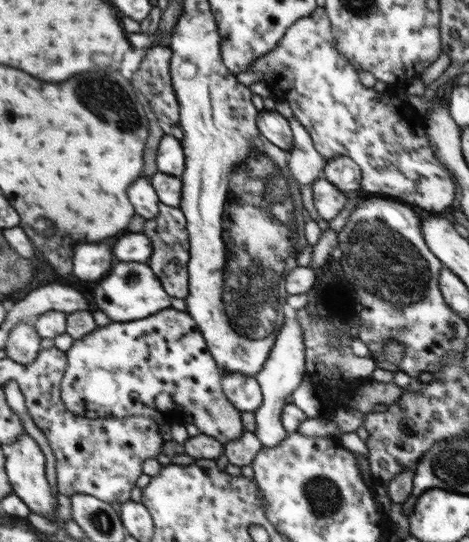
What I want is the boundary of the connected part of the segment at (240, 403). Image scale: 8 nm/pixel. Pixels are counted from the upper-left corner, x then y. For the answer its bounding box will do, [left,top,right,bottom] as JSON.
[221,371,264,413]

